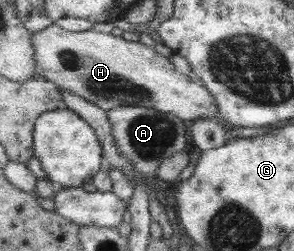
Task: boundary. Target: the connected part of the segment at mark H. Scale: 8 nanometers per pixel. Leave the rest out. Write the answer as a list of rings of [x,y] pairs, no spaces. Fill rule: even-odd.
[[[57,23],[48,26],[46,30],[32,32],[32,41],[36,47],[37,76],[43,76],[46,80],[56,84],[60,91],[68,90],[73,94],[78,94],[106,111],[129,105],[143,105],[160,112],[176,114],[185,122],[208,118],[219,120],[219,106],[216,105],[215,98],[211,96],[208,88],[192,82],[187,75],[178,72],[172,60],[156,52],[154,47],[149,48],[139,41],[124,40],[122,35],[114,36],[114,34],[104,33],[104,31],[97,32],[94,29],[70,32],[68,29],[60,28]]]

